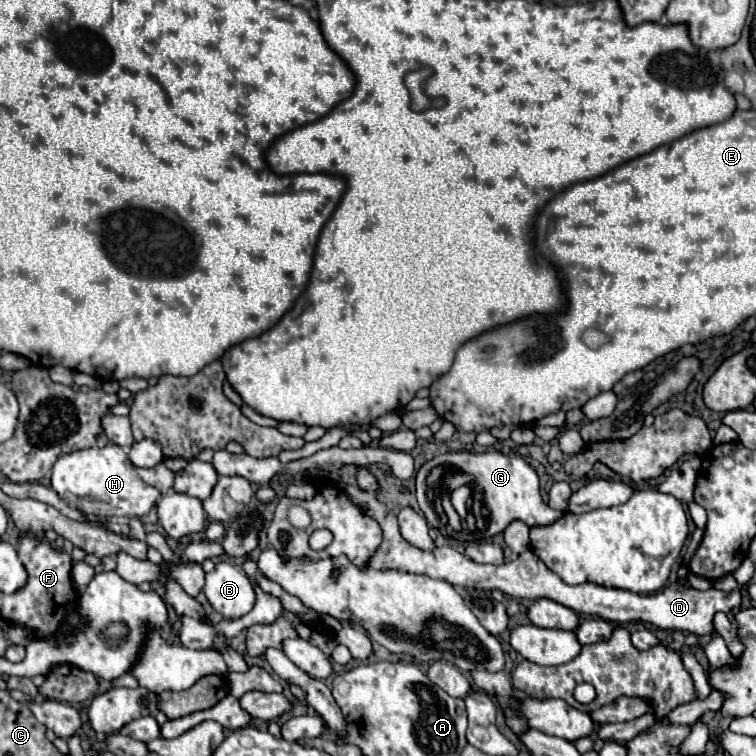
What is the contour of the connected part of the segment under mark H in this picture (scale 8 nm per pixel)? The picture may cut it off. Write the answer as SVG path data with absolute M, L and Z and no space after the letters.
M108 443L102 449L82 449L70 455L62 455L52 467L52 489L70 507L76 507L88 517L110 519L116 515L142 517L174 485L174 473L164 463L152 469L134 467L126 451L116 443Z

